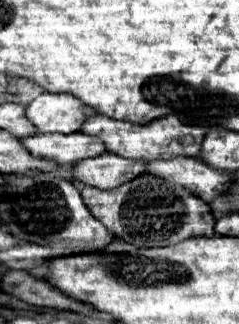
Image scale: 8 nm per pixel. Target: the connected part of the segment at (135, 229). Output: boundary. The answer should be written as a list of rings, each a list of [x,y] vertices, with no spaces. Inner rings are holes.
[[[138,176],[114,190],[98,190],[94,186],[84,186],[82,188],[82,198],[84,204],[88,206],[88,210],[118,238],[138,244],[138,246],[166,246],[170,242],[178,242],[178,240],[186,240],[190,236],[214,236],[214,216],[210,212],[210,206],[196,194],[188,192],[186,188],[182,188],[182,192],[178,188],[174,188],[174,184],[164,182],[156,176]]]

